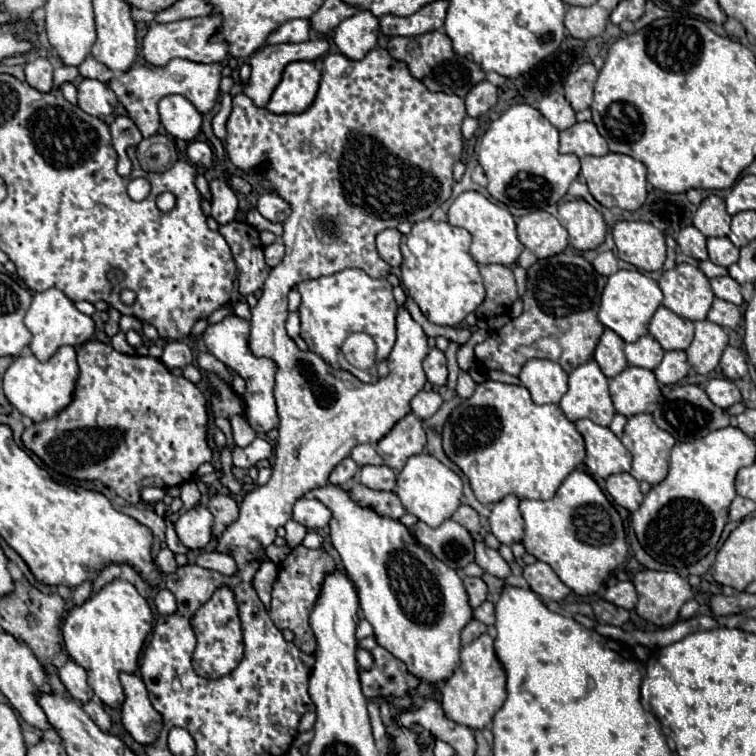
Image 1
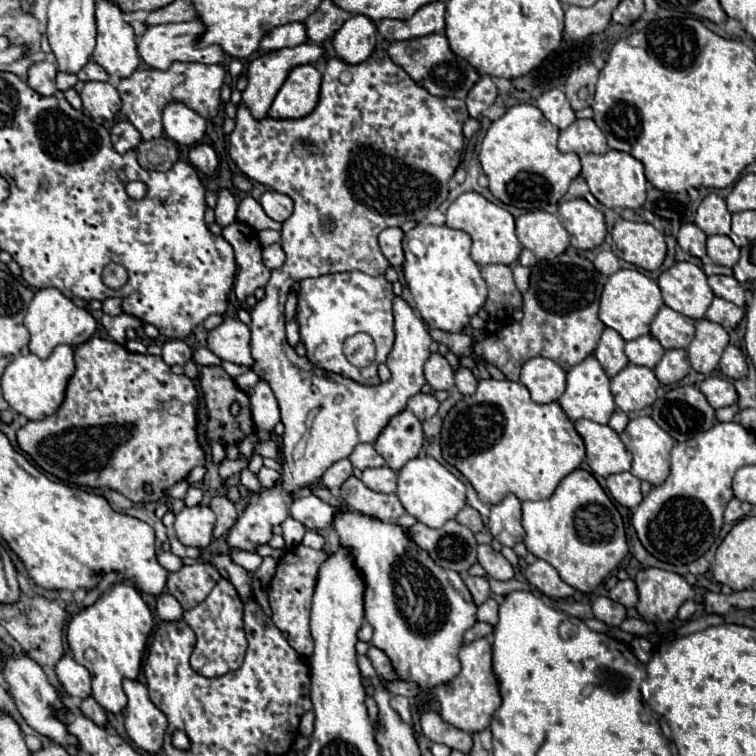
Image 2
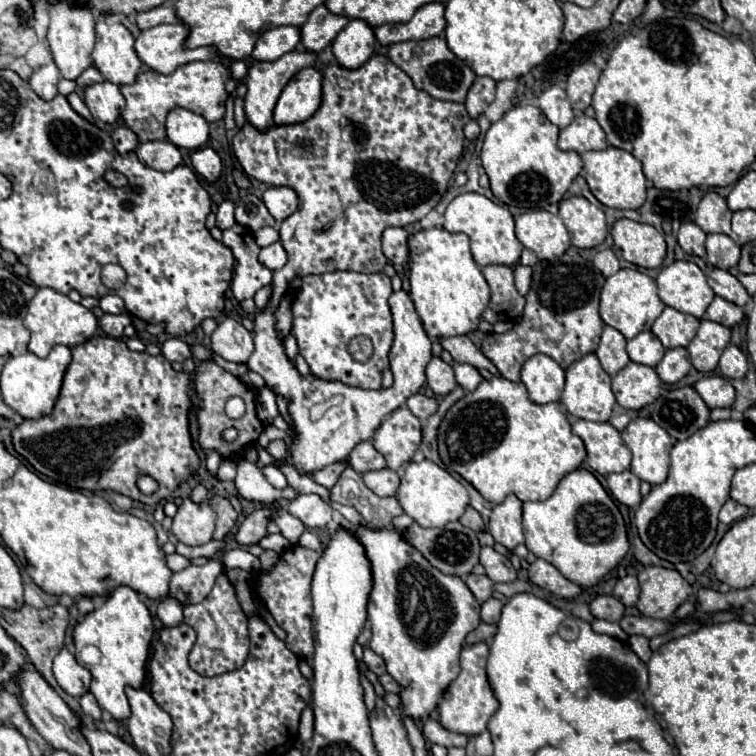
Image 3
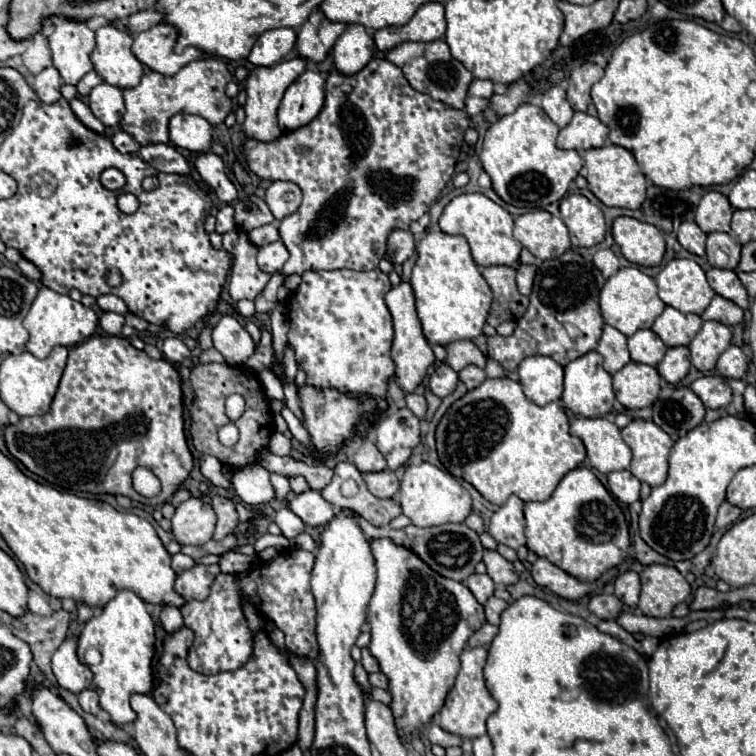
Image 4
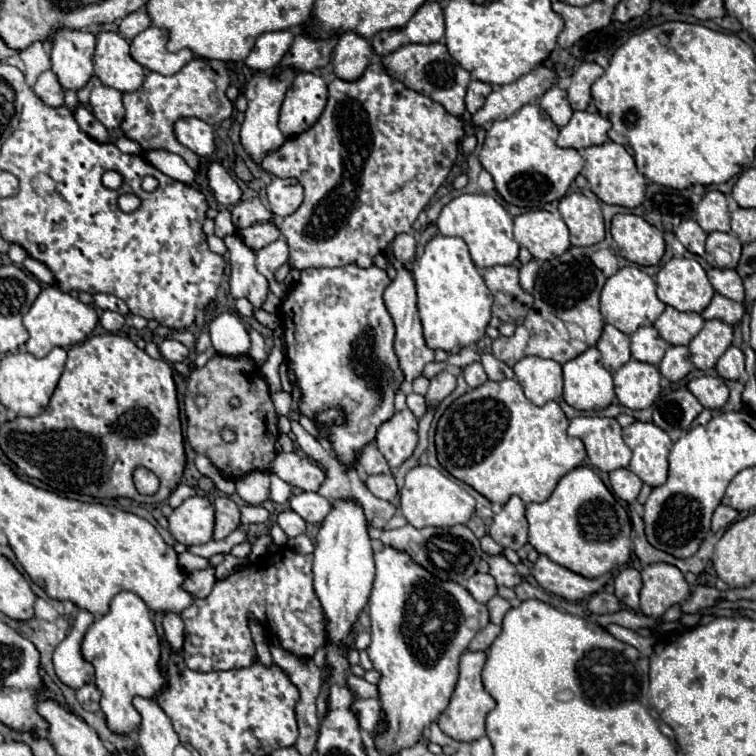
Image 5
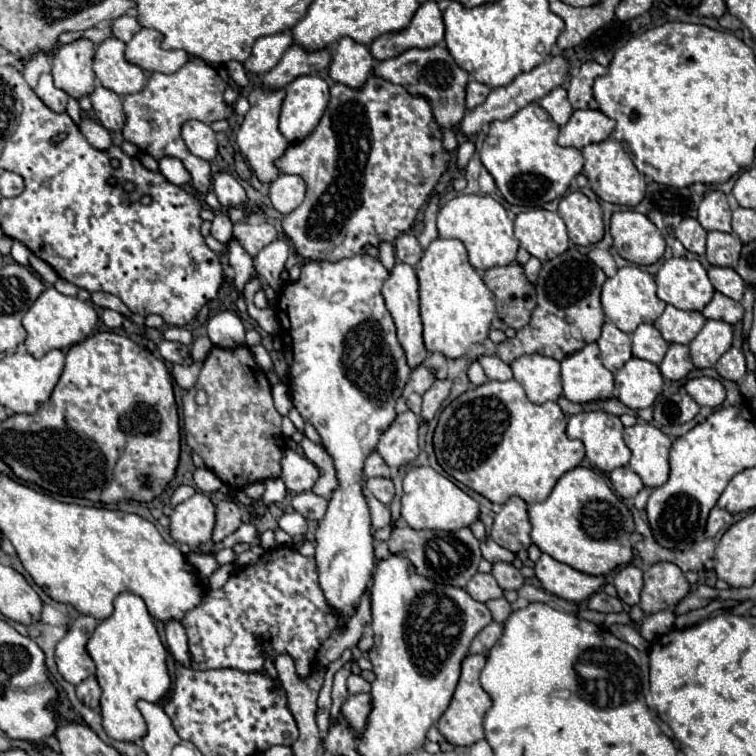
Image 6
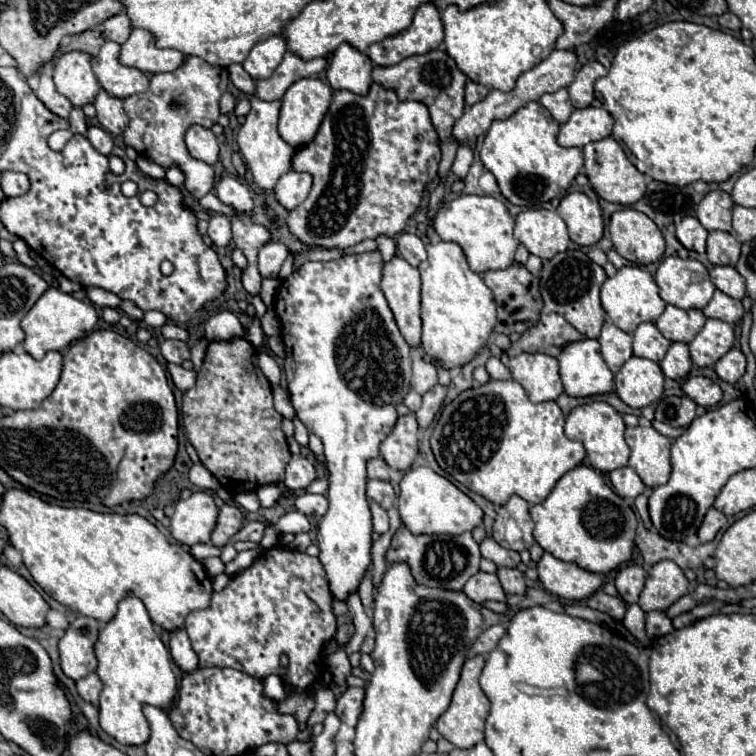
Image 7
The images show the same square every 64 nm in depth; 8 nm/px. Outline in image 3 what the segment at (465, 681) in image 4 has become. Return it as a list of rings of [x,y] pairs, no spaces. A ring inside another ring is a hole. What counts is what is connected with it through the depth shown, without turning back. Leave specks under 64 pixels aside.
[[[478,642],[474,646],[464,646],[460,654],[462,670],[458,678],[448,686],[440,704],[438,704],[438,720],[444,728],[464,734],[464,736],[478,736],[486,732],[486,724],[490,716],[498,710],[498,700],[486,678],[486,660],[488,660],[488,646],[486,642]]]

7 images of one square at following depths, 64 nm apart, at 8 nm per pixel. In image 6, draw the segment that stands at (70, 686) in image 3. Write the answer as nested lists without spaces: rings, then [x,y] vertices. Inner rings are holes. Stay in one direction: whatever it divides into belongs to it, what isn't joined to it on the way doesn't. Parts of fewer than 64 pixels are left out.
[[[78,616],[56,646],[58,670],[74,686],[96,672],[94,660],[88,656],[86,650],[88,636],[92,636],[92,628],[96,628],[96,624],[98,620],[92,616]]]

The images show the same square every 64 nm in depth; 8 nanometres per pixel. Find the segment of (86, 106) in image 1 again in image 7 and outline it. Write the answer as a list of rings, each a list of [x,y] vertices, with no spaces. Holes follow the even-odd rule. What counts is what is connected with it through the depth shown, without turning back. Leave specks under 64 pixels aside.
[[[100,90],[98,96],[96,96],[94,106],[96,106],[96,112],[98,112],[96,118],[98,118],[98,122],[102,124],[102,128],[106,132],[110,132],[114,136],[124,134],[124,130],[128,126],[128,116],[126,116],[126,112],[122,108],[120,98],[114,98],[114,96],[106,94],[104,90]]]

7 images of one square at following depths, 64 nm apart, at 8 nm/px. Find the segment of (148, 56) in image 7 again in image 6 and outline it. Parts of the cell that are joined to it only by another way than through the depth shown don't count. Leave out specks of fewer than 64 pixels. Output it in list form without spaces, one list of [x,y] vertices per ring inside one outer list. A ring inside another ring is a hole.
[[[142,28],[132,36],[126,44],[124,58],[142,70],[172,74],[180,70],[188,62],[188,54],[184,50],[164,50],[160,48],[162,36],[152,28]]]

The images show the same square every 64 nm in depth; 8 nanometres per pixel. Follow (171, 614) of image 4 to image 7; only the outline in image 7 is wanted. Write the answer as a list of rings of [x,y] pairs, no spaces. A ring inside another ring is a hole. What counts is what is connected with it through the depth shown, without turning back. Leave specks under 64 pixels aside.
[[[176,630],[170,634],[170,654],[174,662],[184,670],[184,672],[194,672],[198,670],[198,656],[190,646],[188,634],[184,630]]]

